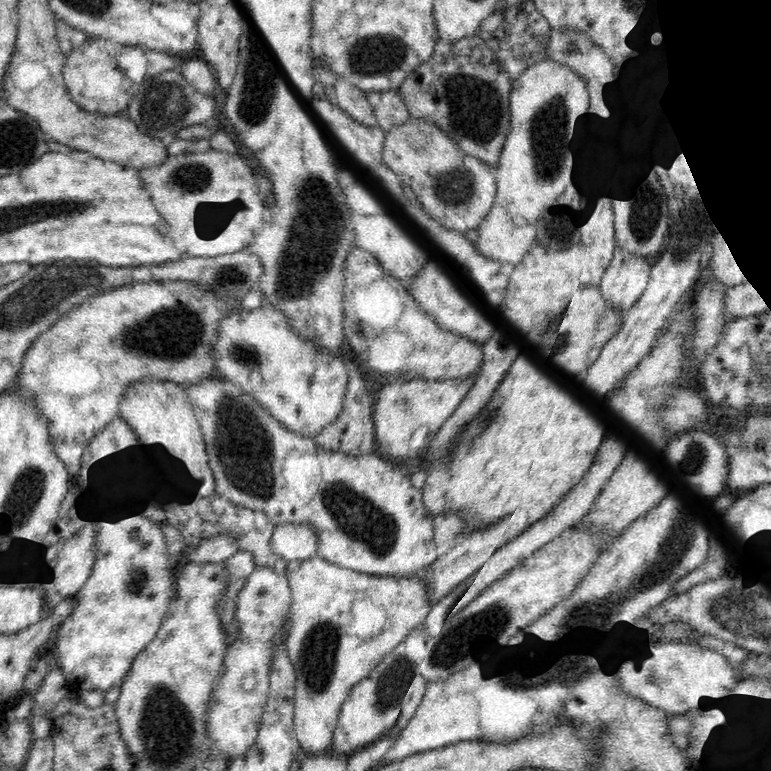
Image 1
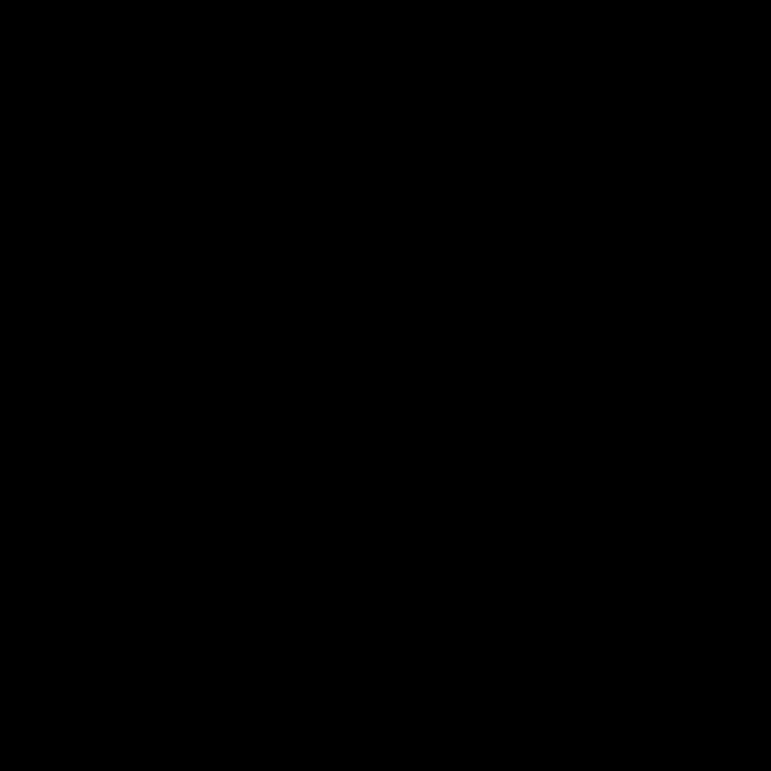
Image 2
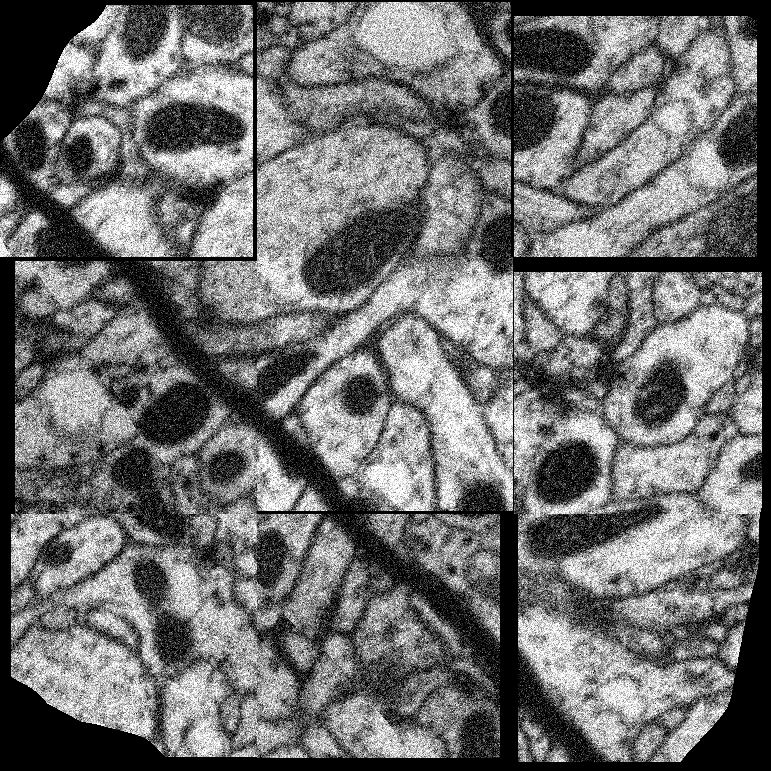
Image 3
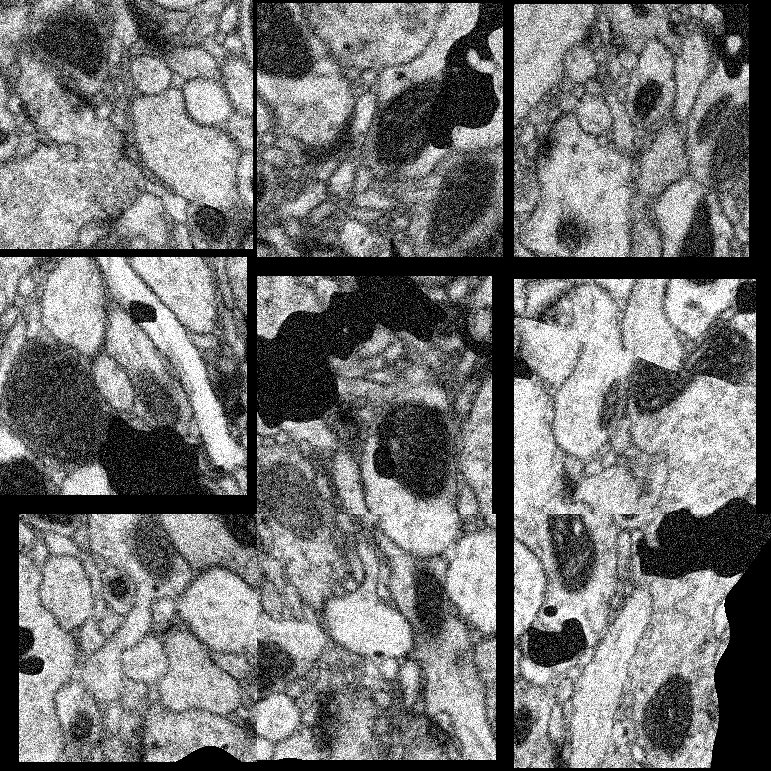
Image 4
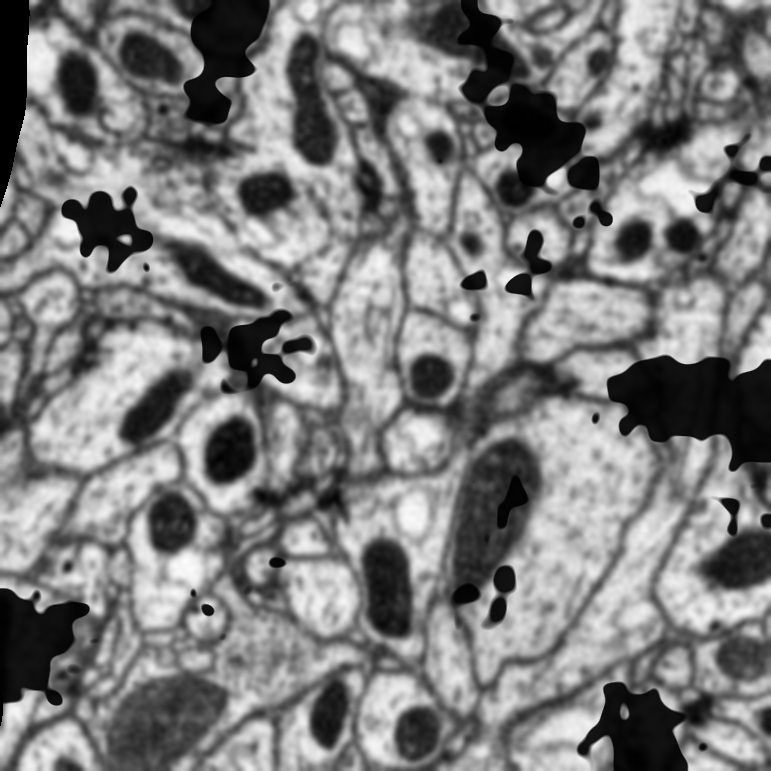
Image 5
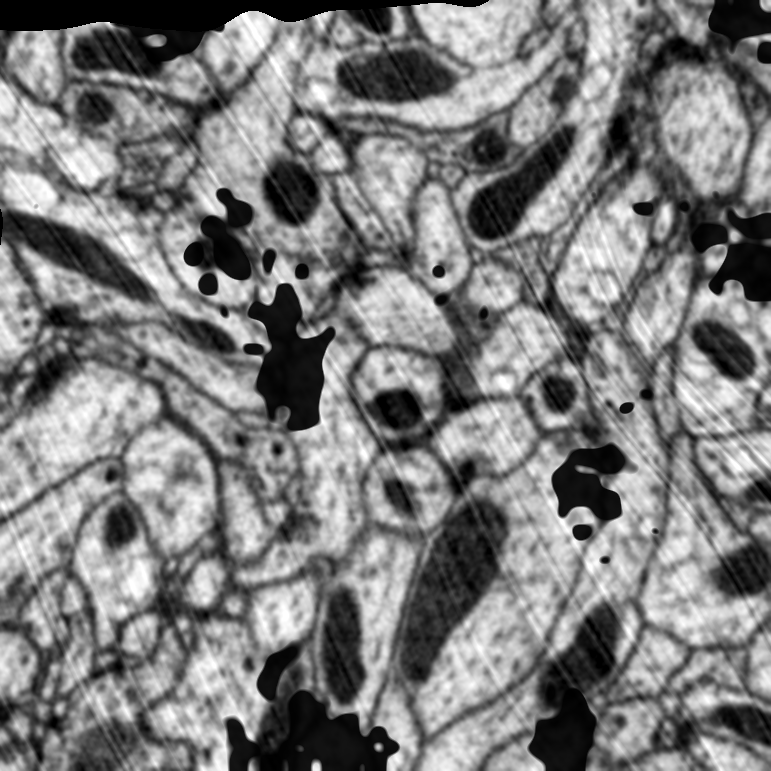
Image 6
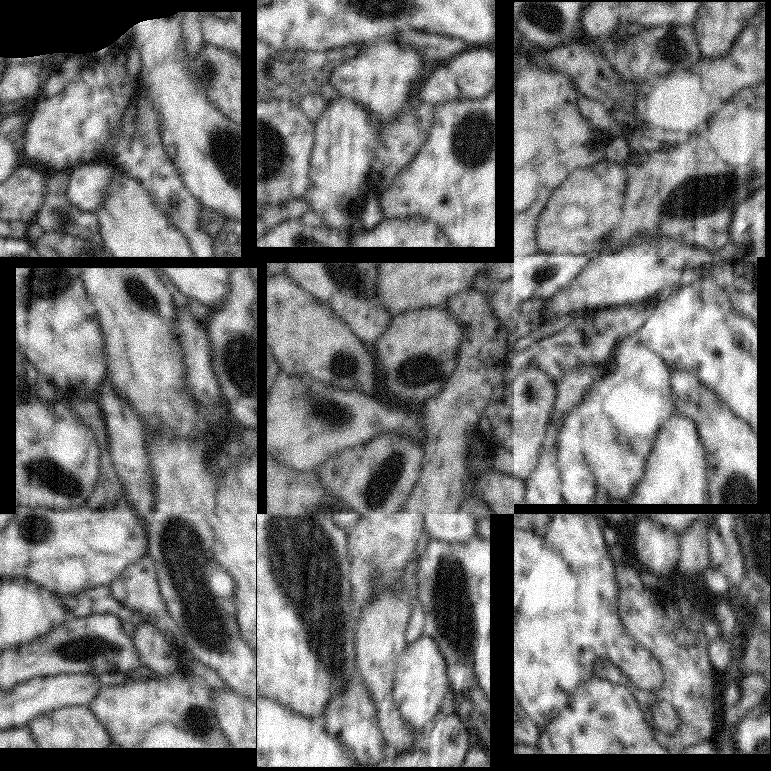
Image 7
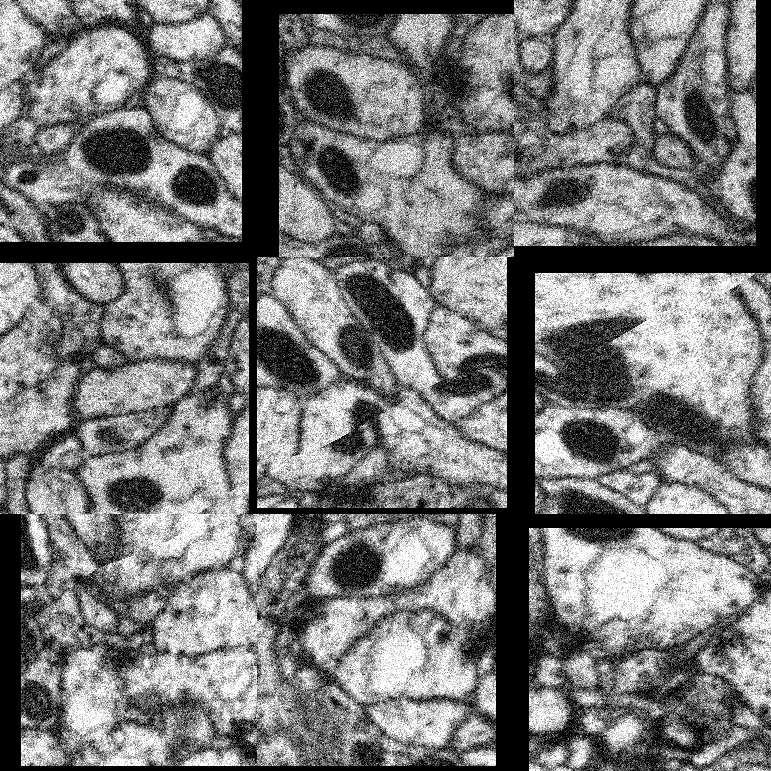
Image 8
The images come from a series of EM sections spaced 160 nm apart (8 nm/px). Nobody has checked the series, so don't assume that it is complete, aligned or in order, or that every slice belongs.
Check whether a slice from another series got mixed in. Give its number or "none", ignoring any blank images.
4

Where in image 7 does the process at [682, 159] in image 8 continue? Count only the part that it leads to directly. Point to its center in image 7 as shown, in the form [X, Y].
[155, 653]

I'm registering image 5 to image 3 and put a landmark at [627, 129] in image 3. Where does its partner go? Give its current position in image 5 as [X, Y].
[338, 762]

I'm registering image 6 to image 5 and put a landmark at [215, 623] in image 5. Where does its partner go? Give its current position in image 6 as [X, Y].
[159, 656]

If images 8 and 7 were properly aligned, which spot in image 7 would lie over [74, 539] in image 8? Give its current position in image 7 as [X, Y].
[547, 77]

